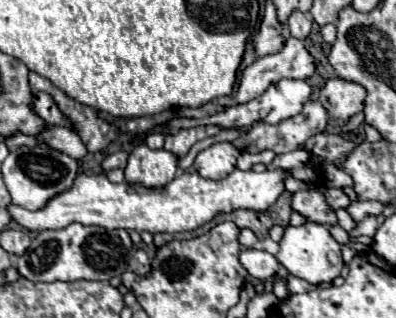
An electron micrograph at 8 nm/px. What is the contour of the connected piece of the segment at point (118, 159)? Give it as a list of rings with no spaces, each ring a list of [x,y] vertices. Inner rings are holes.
[[[117,152],[117,154],[111,154],[111,156],[107,156],[105,160],[103,160],[103,164],[101,164],[101,168],[107,172],[107,170],[113,170],[113,168],[123,168],[125,164],[127,164],[127,154],[123,154],[123,152]]]

